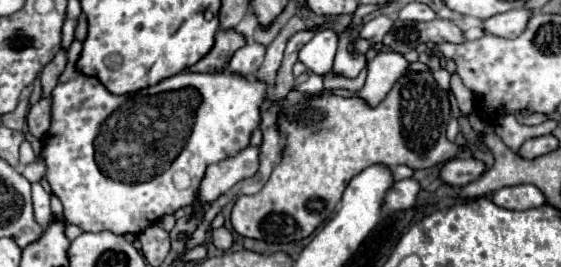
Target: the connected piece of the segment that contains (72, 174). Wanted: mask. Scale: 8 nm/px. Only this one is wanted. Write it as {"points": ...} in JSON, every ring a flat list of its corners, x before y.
{"points":[[180,72,156,86,134,94,114,96,96,78,74,76,52,90,52,126,46,134,46,180,64,204,64,218,84,232,110,230,118,236,138,236,164,214,194,202,194,192,208,164,242,152,260,122,258,106,266,98,266,84,236,74]]}

